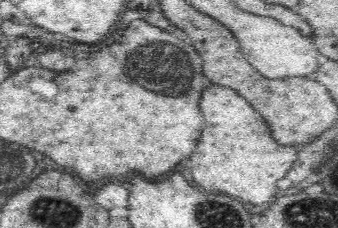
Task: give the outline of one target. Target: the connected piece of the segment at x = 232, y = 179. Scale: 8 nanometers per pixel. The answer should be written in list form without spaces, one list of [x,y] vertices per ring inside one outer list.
[[[216,84],[204,90],[200,108],[206,118],[206,126],[190,156],[190,172],[204,190],[224,192],[252,204],[264,204],[276,194],[276,182],[292,168],[297,150],[292,146],[280,146],[272,138],[270,126],[262,114],[236,92]]]

